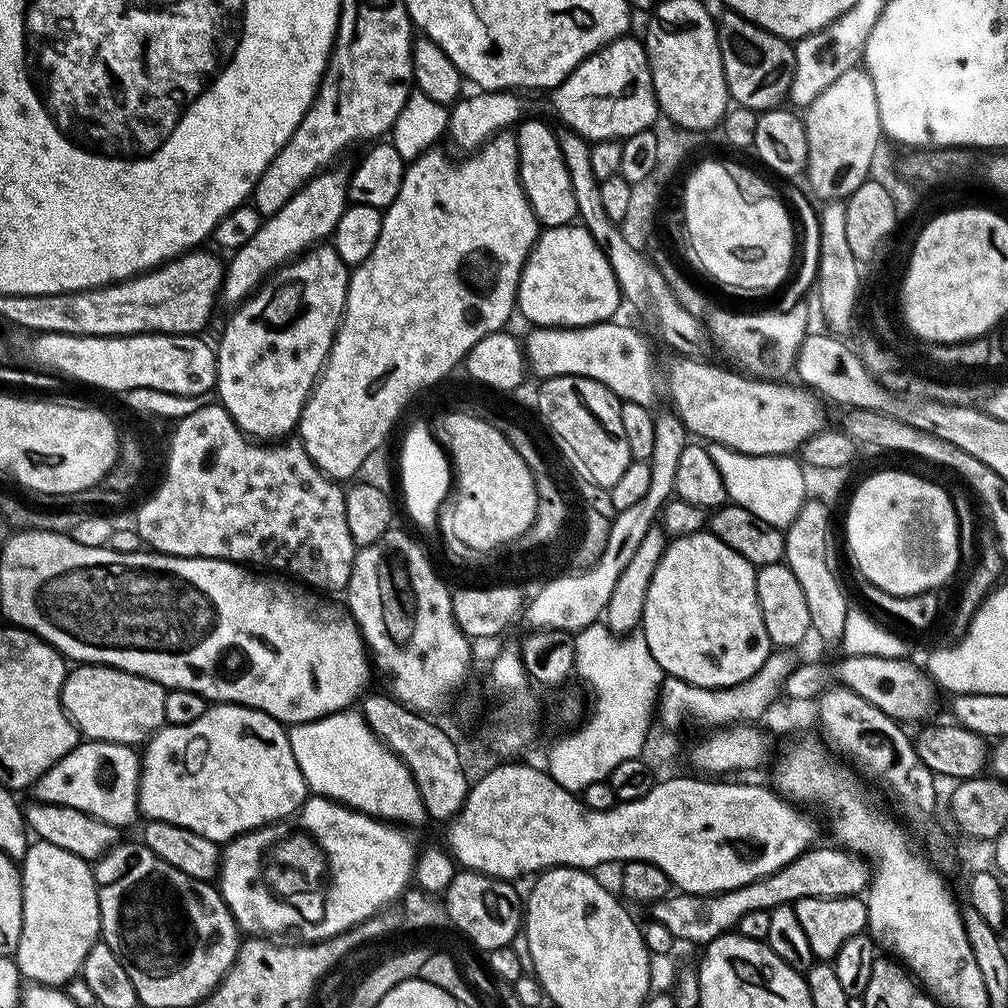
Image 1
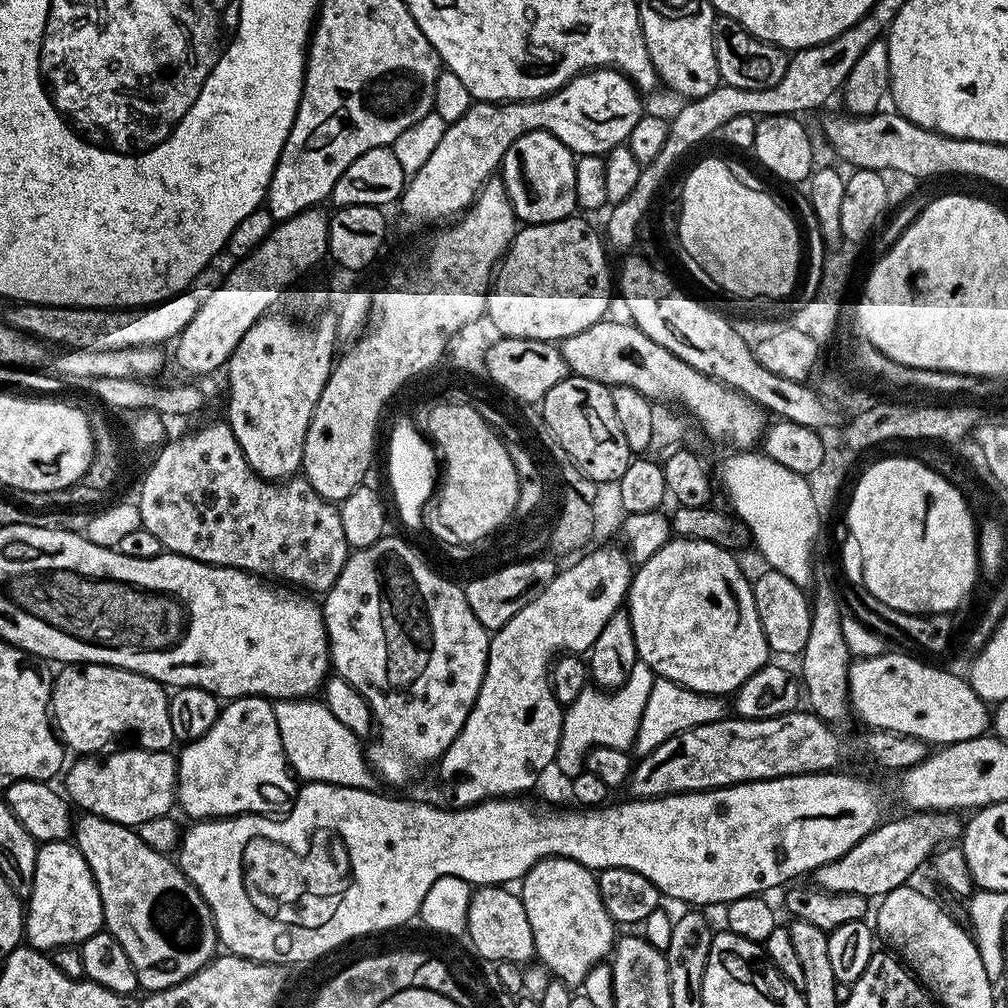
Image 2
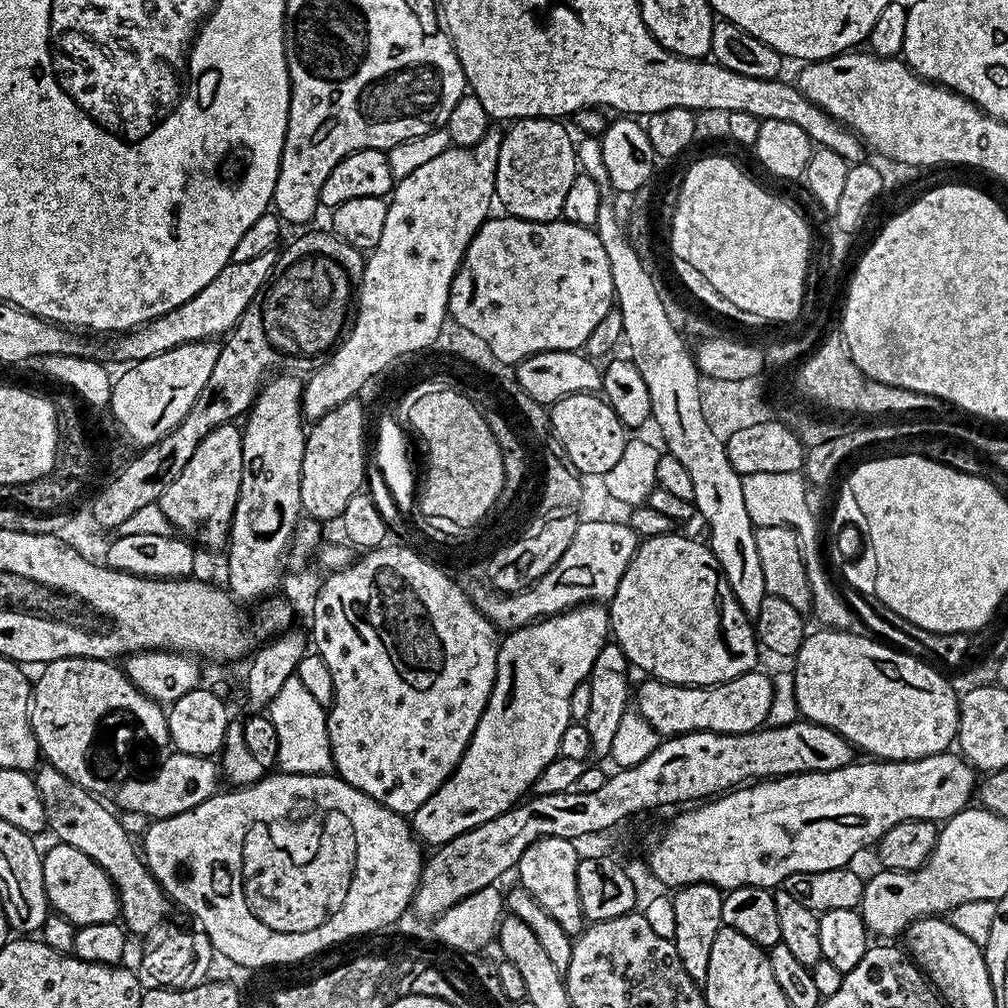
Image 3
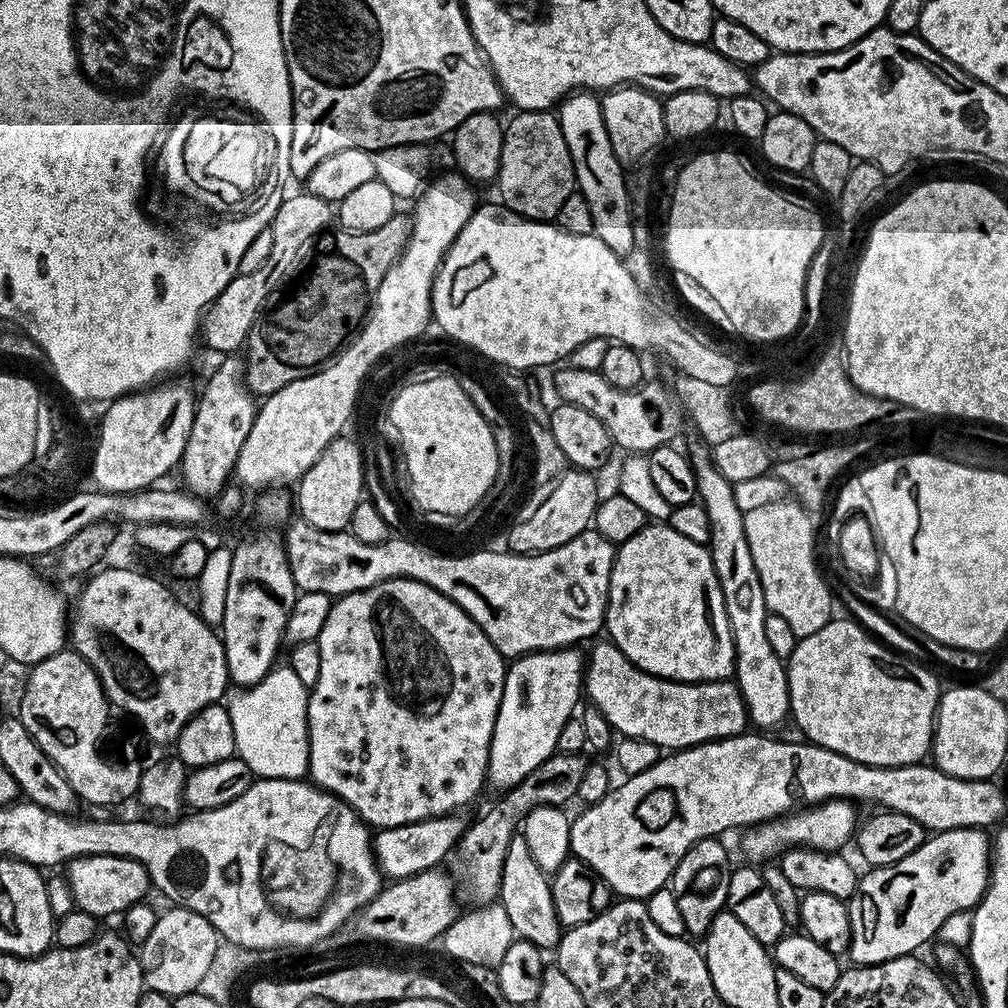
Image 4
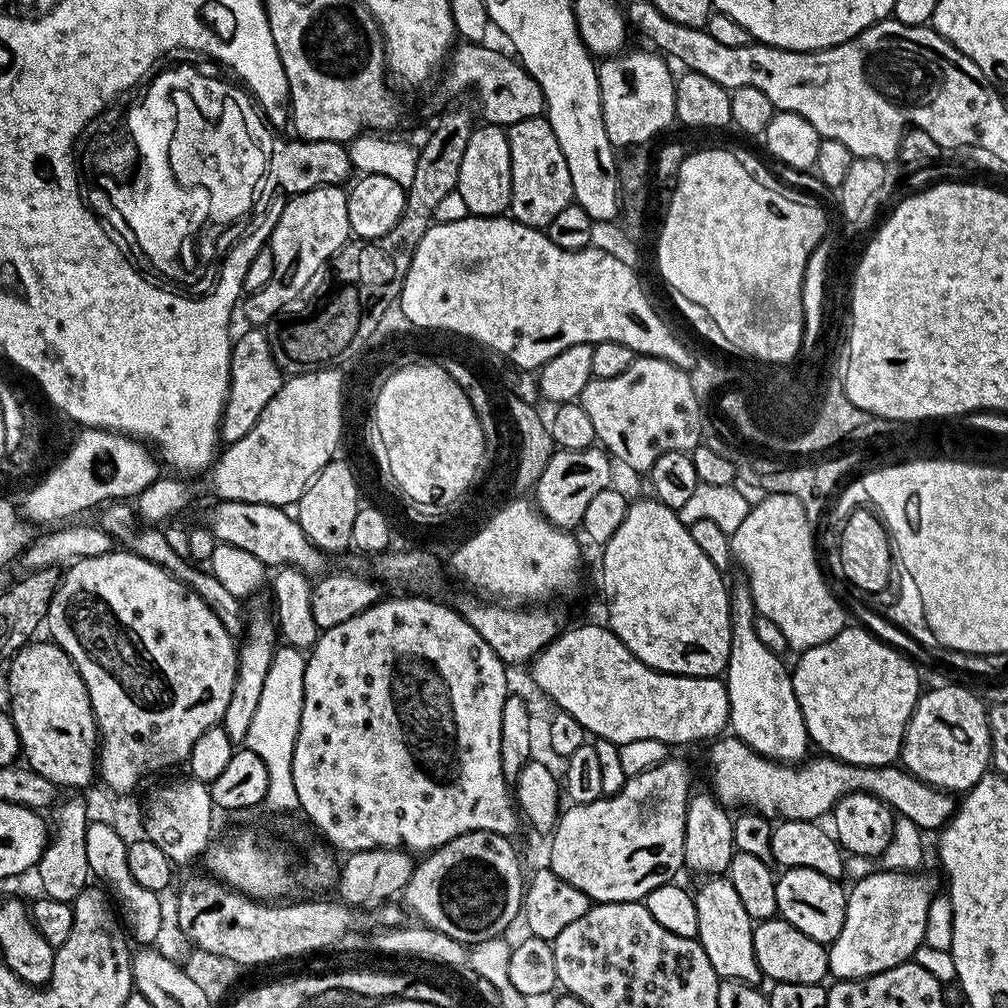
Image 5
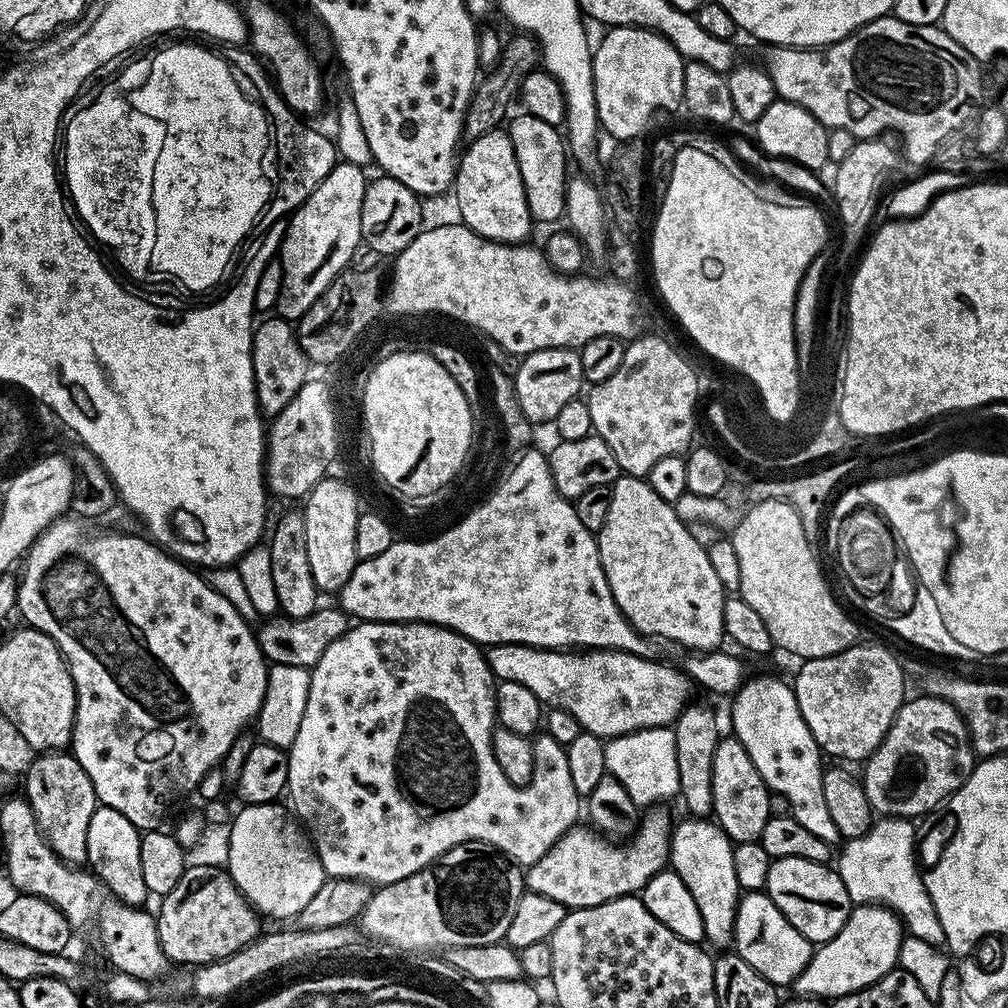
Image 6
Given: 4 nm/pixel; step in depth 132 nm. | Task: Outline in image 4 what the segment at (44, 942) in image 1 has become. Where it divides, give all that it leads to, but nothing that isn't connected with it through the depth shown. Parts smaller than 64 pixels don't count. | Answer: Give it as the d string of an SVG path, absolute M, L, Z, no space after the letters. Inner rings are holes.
M75 856L66 865L66 879L70 886L73 905L79 911L89 912L97 918L112 916L115 912L116 915L123 914L130 906L141 903L147 897L144 895L147 894L148 888L150 892L147 870L137 860L127 860L124 856Z

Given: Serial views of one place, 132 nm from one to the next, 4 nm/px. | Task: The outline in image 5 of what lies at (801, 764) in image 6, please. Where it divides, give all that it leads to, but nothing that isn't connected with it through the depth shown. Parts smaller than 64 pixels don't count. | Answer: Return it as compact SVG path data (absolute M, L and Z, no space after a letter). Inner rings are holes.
M740 582L737 588L730 592L730 607L732 610L732 645L730 658L726 669L726 683L728 685L728 701L730 710L728 719L735 739L748 744L758 754L768 756L772 760L781 762L800 762L809 755L810 741L806 722L802 718L802 710L798 706L798 698L794 694L789 665L784 665L777 653L766 650L766 645L758 639L756 629L757 610L754 598L750 594L747 583Z

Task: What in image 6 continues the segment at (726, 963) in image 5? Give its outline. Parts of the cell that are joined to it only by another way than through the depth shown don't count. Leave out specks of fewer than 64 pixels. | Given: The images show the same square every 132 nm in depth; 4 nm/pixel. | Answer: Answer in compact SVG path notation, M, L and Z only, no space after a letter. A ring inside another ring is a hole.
M685 819L672 830L672 845L668 851L670 868L678 874L678 878L682 878L682 882L686 882L686 890L690 890L694 897L698 914L702 914L704 940L724 950L732 944L736 908L742 895L738 874L734 874L734 845L719 824L711 819Z

